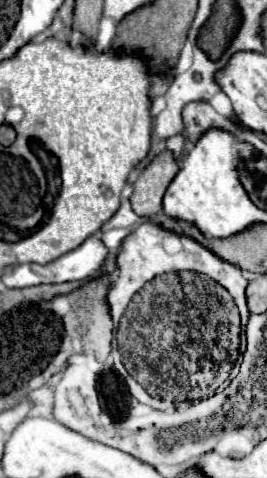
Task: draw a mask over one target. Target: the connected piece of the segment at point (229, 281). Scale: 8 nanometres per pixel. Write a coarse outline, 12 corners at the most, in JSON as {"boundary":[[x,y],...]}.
{"boundary":[[143,223],[121,243],[107,293],[115,328],[155,275],[205,273],[239,307],[240,351],[249,309],[243,271],[191,237]]}

